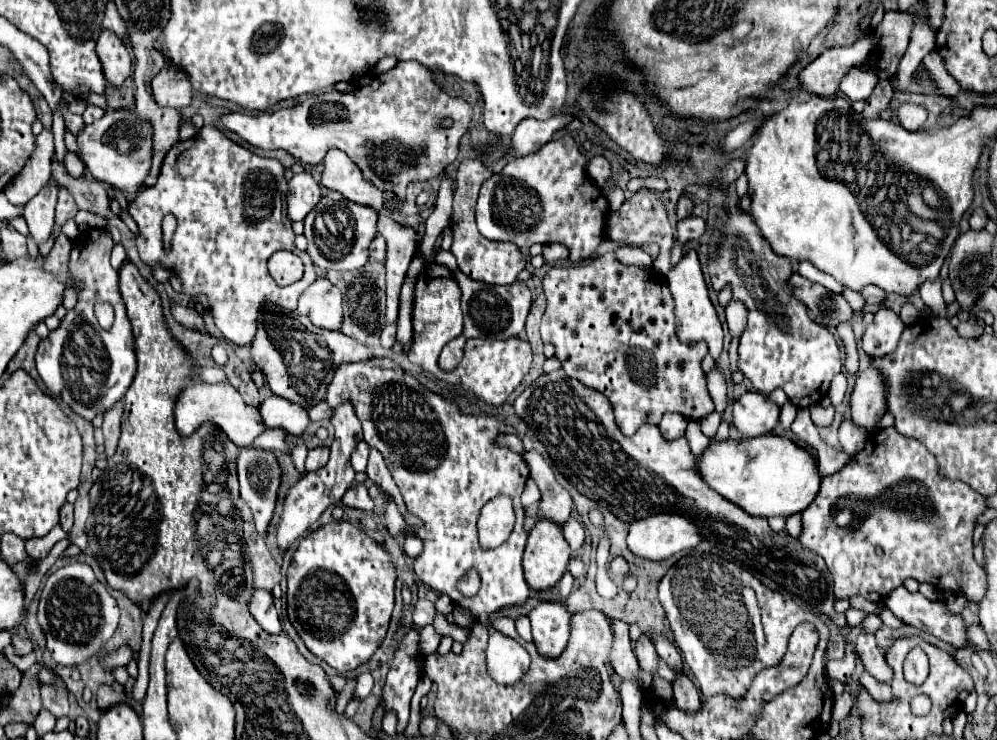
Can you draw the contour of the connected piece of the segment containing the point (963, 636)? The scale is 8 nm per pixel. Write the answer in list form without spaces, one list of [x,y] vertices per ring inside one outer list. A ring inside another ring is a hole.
[[[898,587],[894,589],[886,599],[884,599],[886,607],[900,619],[904,619],[908,625],[918,627],[926,633],[932,633],[934,637],[938,637],[940,641],[956,647],[956,649],[968,649],[970,647],[970,637],[968,637],[968,625],[964,621],[964,617],[960,613],[950,613],[946,609],[946,601],[944,599],[926,599],[920,593],[910,593],[906,587]]]

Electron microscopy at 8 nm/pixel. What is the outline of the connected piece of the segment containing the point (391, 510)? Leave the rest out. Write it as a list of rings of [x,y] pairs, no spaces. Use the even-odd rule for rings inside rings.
[[[386,499],[384,503],[384,517],[386,517],[386,529],[392,537],[406,537],[406,531],[404,531],[404,517],[402,513],[398,511],[394,499]]]

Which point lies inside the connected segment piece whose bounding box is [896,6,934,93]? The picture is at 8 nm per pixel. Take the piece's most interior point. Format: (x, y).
(922, 39)

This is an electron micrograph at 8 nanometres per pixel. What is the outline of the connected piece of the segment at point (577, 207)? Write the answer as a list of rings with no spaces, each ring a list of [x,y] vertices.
[[[570,135],[546,143],[536,153],[508,161],[506,167],[494,173],[480,189],[480,197],[476,205],[476,223],[480,233],[492,241],[510,241],[518,247],[560,241],[568,245],[570,261],[580,263],[588,259],[596,251],[596,247],[604,241],[608,201],[604,193],[588,179],[584,171],[584,163],[586,157],[580,153],[576,141]]]

